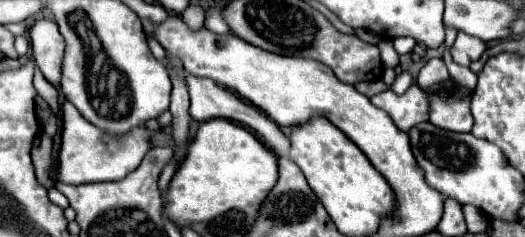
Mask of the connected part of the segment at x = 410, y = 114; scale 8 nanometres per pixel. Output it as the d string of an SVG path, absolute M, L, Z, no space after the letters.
M418 84L410 86L404 94L394 94L392 90L384 90L376 96L372 96L372 104L382 108L392 116L396 126L404 132L408 132L412 126L420 122L428 122L428 94Z

